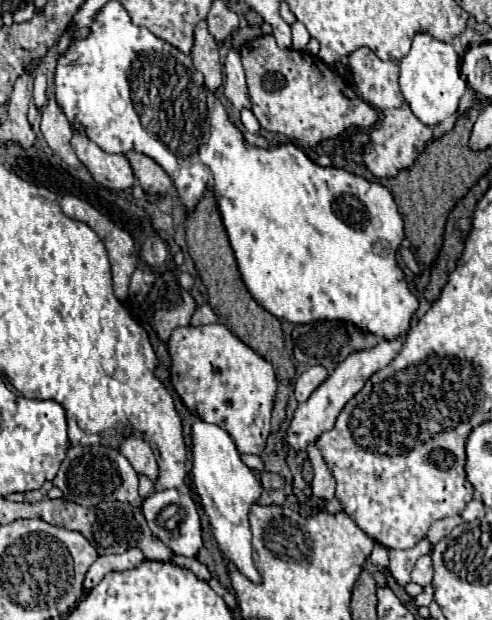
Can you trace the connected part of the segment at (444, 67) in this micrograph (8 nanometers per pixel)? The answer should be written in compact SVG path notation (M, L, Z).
M418 33L412 41L410 53L400 59L400 89L412 113L426 125L438 125L454 115L458 101L466 91L466 81L460 75L460 57L454 47L428 33Z

